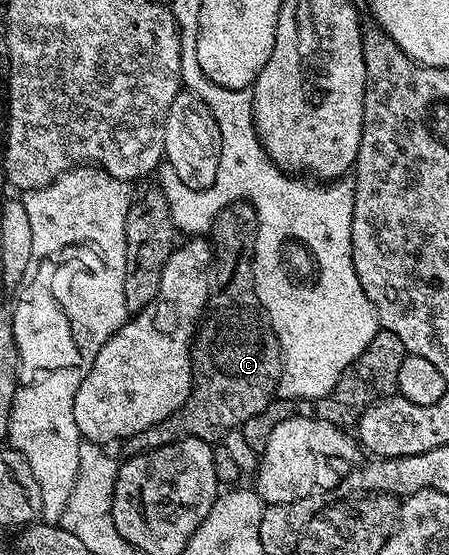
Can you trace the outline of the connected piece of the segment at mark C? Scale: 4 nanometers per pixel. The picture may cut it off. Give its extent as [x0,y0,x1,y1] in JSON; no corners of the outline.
[124,200,283,456]

